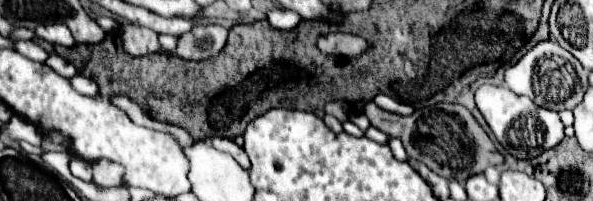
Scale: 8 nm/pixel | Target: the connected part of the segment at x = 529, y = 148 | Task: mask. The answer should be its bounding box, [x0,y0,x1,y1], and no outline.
[475,85,563,159]

